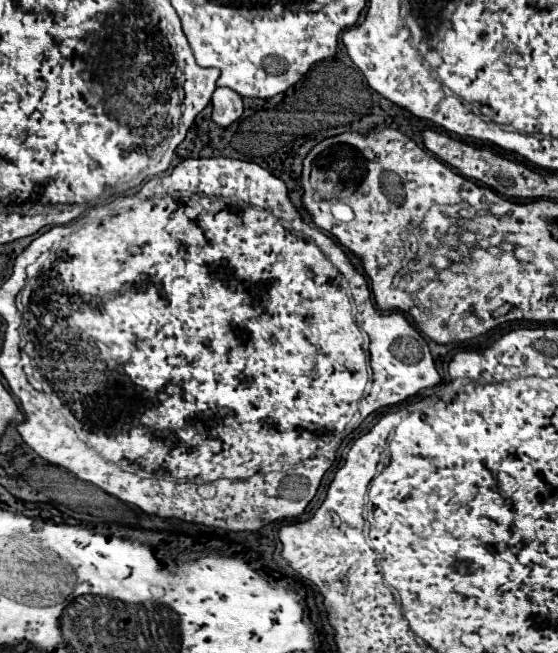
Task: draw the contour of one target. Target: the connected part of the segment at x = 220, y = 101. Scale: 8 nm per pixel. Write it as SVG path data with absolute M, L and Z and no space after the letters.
M216 87L212 97L212 121L220 127L228 127L234 123L244 111L242 97L228 87Z

